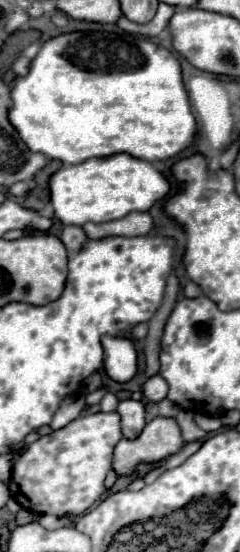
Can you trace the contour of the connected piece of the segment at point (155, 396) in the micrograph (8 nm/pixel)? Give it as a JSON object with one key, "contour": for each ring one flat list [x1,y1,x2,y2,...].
{"contour":[[157,374,153,378,149,378,143,386,143,396,149,400,149,402,161,402,165,396,167,396,167,384,165,380]]}

